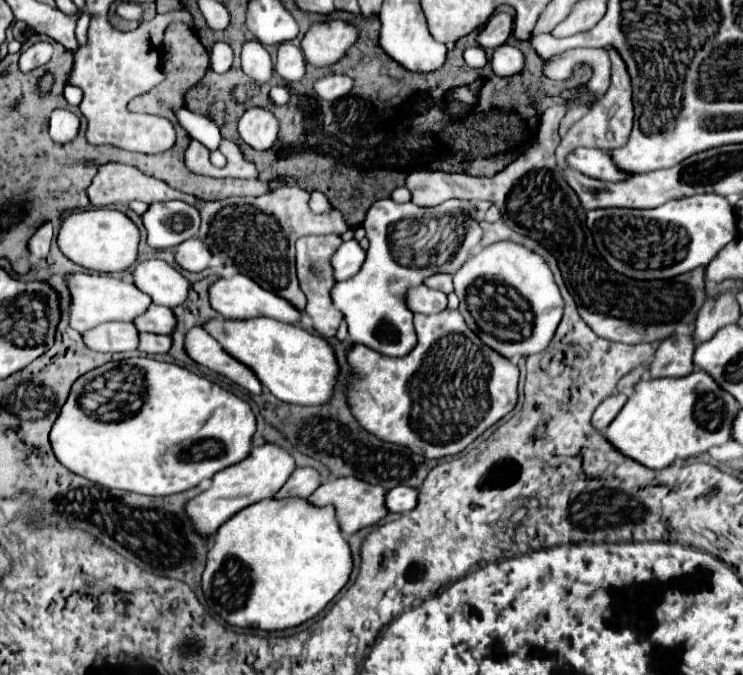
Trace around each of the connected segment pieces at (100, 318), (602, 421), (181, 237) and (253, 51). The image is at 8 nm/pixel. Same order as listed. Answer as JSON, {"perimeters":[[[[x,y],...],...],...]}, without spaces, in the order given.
{"perimeters":[[[[75,272],[67,276],[67,288],[71,294],[71,308],[69,308],[69,326],[79,330],[81,334],[95,328],[101,322],[133,322],[137,314],[145,312],[145,306],[151,304],[151,298],[135,288],[135,284],[123,282],[119,278],[107,274],[85,274]]],[[[613,394],[613,396],[605,398],[597,406],[597,410],[593,412],[593,418],[591,418],[593,428],[605,430],[613,422],[613,418],[619,414],[619,410],[625,406],[625,402],[627,402],[627,396],[625,394]]],[[[179,200],[149,204],[149,210],[141,220],[147,230],[147,244],[157,250],[179,246],[199,230],[197,208]]],[[[255,40],[243,44],[241,68],[255,82],[267,82],[271,78],[273,63],[269,58],[269,52],[263,48],[263,44]]]]}

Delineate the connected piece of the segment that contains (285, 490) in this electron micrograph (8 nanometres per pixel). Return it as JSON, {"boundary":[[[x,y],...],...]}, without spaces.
{"boundary":[[[299,468],[289,476],[289,482],[273,496],[281,498],[307,498],[319,486],[319,472],[313,468]]]}

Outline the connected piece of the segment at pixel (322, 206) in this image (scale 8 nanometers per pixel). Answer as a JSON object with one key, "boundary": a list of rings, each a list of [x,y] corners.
{"boundary":[[[313,192],[311,194],[311,202],[309,202],[309,208],[313,210],[313,212],[325,212],[325,210],[329,210],[331,208],[331,204],[329,204],[329,200],[325,198],[325,194],[321,194],[321,192]]]}

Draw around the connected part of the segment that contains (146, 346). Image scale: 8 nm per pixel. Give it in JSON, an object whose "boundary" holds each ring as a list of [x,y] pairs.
{"boundary":[[[149,332],[139,334],[139,348],[137,350],[141,350],[141,352],[165,354],[169,348],[171,348],[169,336],[159,336],[159,334],[149,334]]]}

